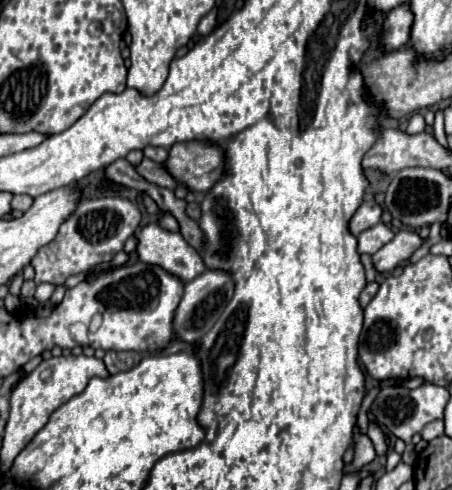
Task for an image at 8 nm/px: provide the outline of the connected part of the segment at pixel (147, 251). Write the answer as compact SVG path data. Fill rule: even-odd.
M148 224L138 230L136 236L136 252L140 260L164 268L182 282L190 282L206 270L204 260L200 260L200 252L194 250L178 232L162 230L158 224Z

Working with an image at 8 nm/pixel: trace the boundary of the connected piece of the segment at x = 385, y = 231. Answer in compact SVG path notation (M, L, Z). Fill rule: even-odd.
M380 222L380 224L364 230L358 236L358 252L360 254L374 254L376 250L380 250L392 238L394 238L394 232L384 222Z

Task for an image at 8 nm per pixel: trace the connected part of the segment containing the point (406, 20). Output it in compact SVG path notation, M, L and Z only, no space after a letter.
M402 4L394 8L392 12L388 12L382 22L382 32L380 32L382 48L386 52L392 52L406 46L410 38L410 26L412 26L412 12L408 4Z

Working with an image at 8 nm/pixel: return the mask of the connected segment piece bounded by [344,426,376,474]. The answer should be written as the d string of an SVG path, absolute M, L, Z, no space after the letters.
M356 426L354 428L354 460L344 466L344 474L360 472L360 468L370 464L374 458L376 458L376 452L374 452L372 440L366 434L362 434Z

